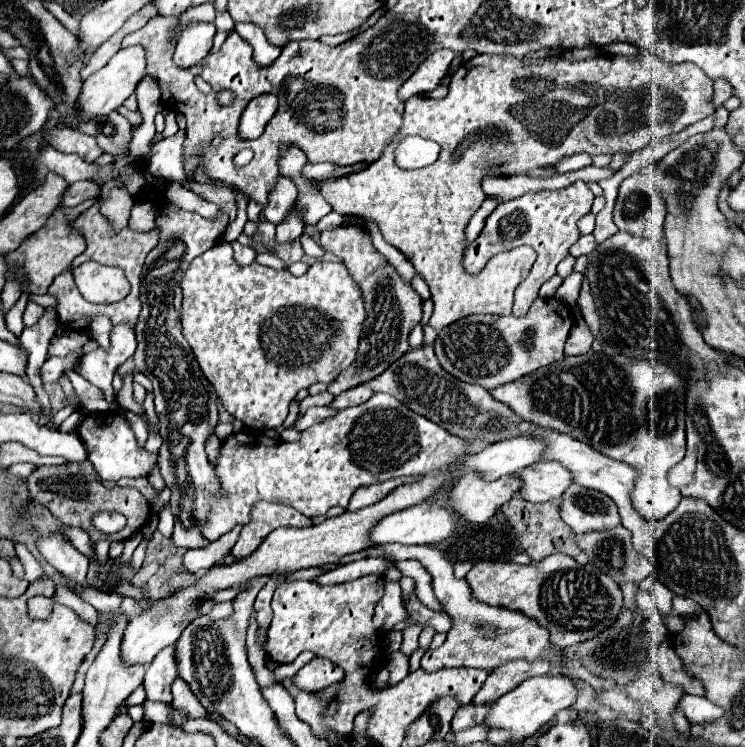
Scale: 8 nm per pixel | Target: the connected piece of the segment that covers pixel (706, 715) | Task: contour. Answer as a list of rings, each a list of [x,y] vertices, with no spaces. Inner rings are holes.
[[[683,696],[679,700],[679,710],[685,714],[685,718],[691,724],[705,724],[705,722],[713,722],[715,718],[723,716],[723,710],[715,704],[711,704],[707,698],[701,696]]]

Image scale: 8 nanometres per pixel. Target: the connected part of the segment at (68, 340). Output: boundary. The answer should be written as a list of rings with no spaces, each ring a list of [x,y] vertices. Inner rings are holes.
[[[72,331],[69,336],[54,338],[52,344],[48,348],[47,359],[54,356],[67,356],[82,348],[89,339],[90,337],[88,334],[75,331]]]

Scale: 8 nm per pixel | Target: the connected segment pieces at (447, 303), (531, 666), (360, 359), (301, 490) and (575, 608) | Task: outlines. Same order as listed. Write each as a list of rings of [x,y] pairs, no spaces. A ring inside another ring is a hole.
[[[437,50],[399,88],[399,98],[407,100],[403,112],[403,126],[377,162],[369,164],[357,174],[349,174],[321,184],[321,194],[333,206],[333,210],[375,220],[385,242],[401,250],[411,260],[415,270],[429,286],[435,308],[428,325],[433,326],[435,330],[441,330],[453,324],[455,320],[471,314],[509,316],[513,306],[513,292],[517,284],[521,284],[523,278],[529,274],[537,258],[533,248],[520,246],[494,255],[481,274],[465,274],[461,264],[465,248],[465,226],[469,218],[479,210],[479,204],[483,204],[485,200],[485,194],[481,190],[483,176],[525,176],[533,168],[553,168],[563,158],[581,152],[631,154],[645,148],[649,142],[681,132],[689,124],[695,124],[715,112],[711,104],[713,80],[707,78],[697,64],[667,64],[647,50],[641,52],[641,60],[637,62],[631,62],[625,56],[601,56],[583,62],[547,60],[531,68],[525,68],[521,60],[511,56],[477,54],[475,58],[465,60],[457,68],[449,82],[449,94],[443,100],[417,96],[435,90],[447,76],[451,62],[451,50]],[[405,136],[421,136],[427,140],[435,140],[441,146],[439,158],[425,168],[399,168],[395,164],[395,148]]]
[[[515,660],[515,662],[507,662],[507,664],[499,666],[499,668],[495,668],[489,674],[483,688],[475,694],[473,704],[495,704],[495,700],[499,700],[499,696],[511,692],[525,678],[545,674],[545,672],[549,672],[549,668],[551,668],[551,664],[547,660],[535,660],[535,662]]]
[[[359,226],[329,228],[327,232],[321,232],[321,246],[323,250],[329,250],[331,254],[335,254],[347,264],[349,274],[353,276],[353,280],[359,284],[363,292],[363,302],[367,312],[355,364],[343,370],[335,378],[335,382],[327,388],[333,396],[339,396],[349,388],[379,376],[383,370],[387,370],[397,358],[401,358],[409,350],[407,336],[413,330],[413,326],[419,324],[421,320],[421,298],[407,282],[403,282],[401,274],[393,268],[393,264],[387,262],[387,258],[383,258],[379,252],[375,252],[369,230],[359,230]]]
[[[375,394],[359,406],[313,424],[299,442],[285,442],[265,434],[233,434],[223,442],[215,462],[225,498],[213,506],[203,536],[217,540],[235,524],[251,522],[251,508],[259,500],[287,504],[309,518],[325,516],[331,506],[347,508],[353,492],[365,484],[435,472],[469,456],[471,444],[451,436],[439,424],[411,412],[411,408],[387,394]]]
[[[551,554],[527,566],[513,562],[477,562],[467,572],[467,582],[475,600],[523,612],[527,618],[547,628],[551,642],[561,648],[595,638],[617,620],[623,604],[619,586],[607,574],[599,572],[593,564],[579,564],[567,554]]]

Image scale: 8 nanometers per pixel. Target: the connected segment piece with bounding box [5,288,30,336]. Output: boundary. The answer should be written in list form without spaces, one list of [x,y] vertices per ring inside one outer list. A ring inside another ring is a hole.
[[[24,288],[21,294],[21,298],[17,300],[17,304],[5,314],[5,322],[7,322],[7,328],[13,332],[13,334],[21,334],[23,332],[23,320],[21,320],[21,314],[23,314],[23,310],[25,310],[25,306],[28,303],[28,296],[30,292],[27,288]]]

